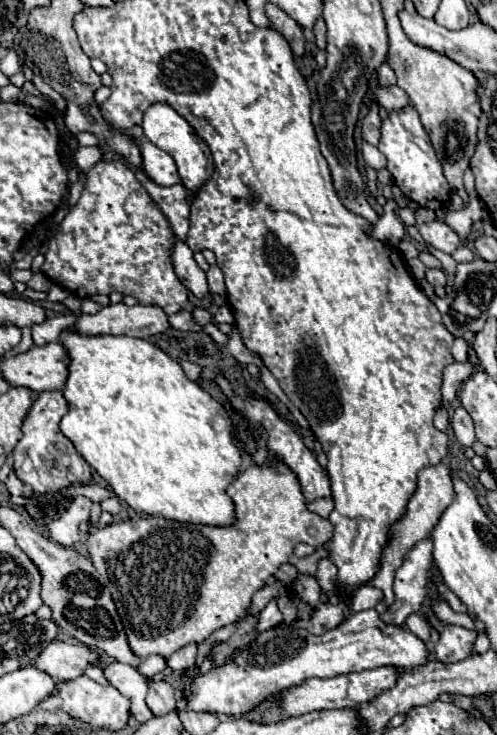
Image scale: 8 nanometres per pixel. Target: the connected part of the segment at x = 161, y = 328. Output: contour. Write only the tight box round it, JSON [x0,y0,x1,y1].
[74,304,170,338]

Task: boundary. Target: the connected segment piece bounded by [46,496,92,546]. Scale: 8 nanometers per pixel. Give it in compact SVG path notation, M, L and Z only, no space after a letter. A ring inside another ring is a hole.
M78 496L72 500L70 508L64 510L58 518L50 520L46 524L46 532L50 540L56 540L62 546L74 546L80 540L78 526L82 522L88 522L92 502L84 496Z

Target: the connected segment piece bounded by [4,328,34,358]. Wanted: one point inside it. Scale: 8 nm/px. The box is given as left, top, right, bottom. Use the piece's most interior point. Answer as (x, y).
(26, 343)

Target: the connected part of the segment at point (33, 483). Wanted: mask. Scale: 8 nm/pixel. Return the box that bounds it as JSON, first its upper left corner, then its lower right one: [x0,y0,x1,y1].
[12,390,92,494]

